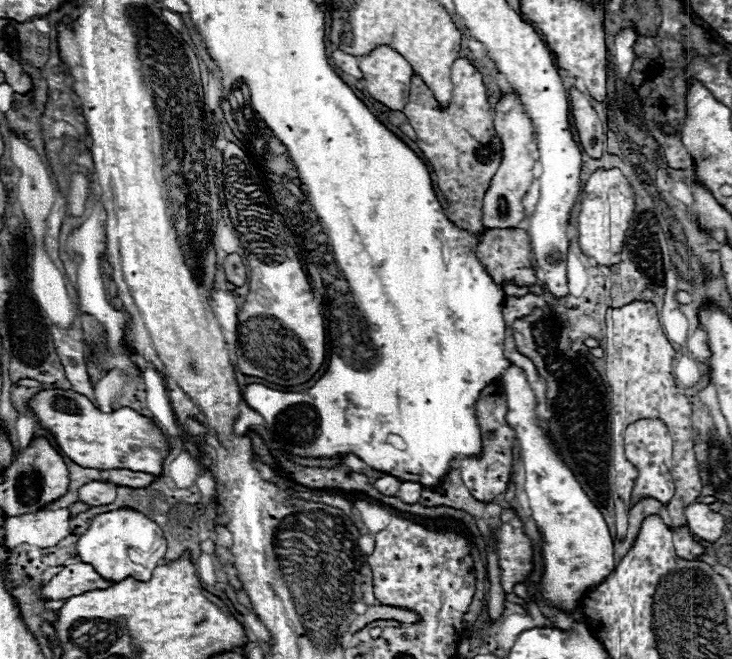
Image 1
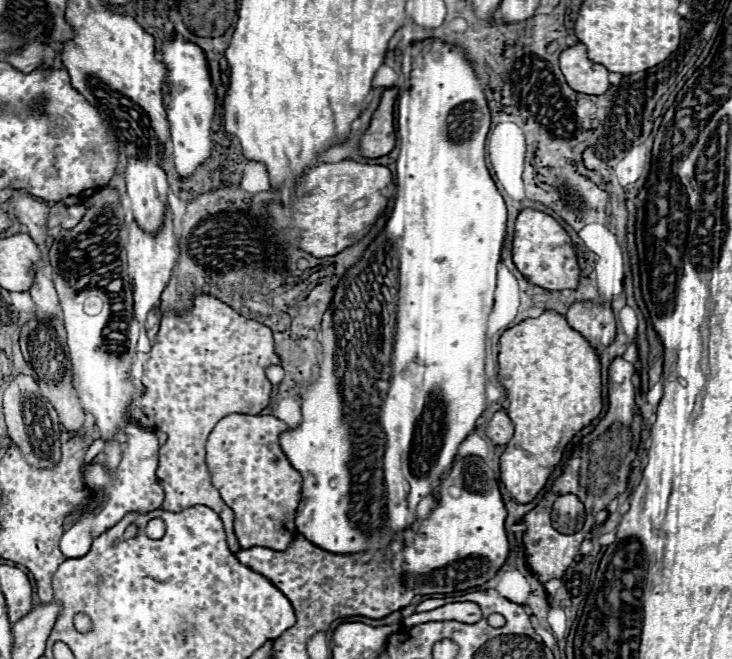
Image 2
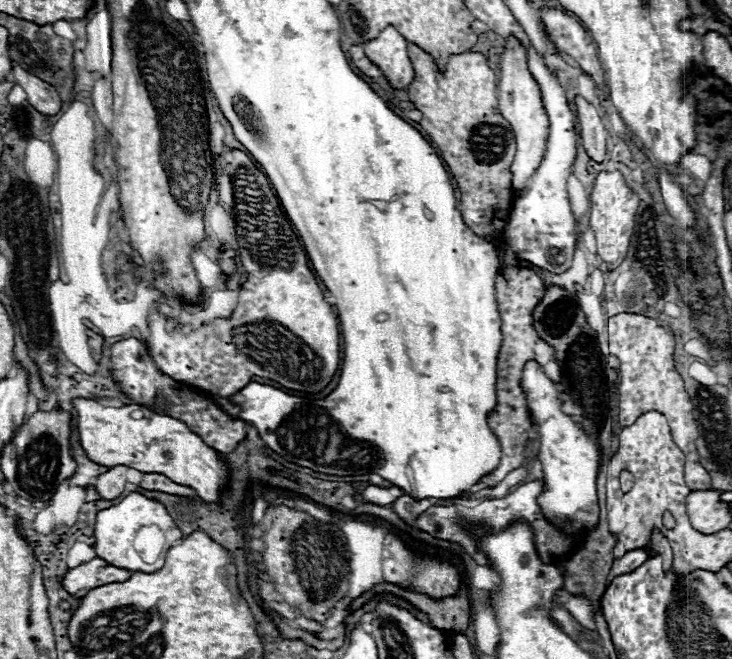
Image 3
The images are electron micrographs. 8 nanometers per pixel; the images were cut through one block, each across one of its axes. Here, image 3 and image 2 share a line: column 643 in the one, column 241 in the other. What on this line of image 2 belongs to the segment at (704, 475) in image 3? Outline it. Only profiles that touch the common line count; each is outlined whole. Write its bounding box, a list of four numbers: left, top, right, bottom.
[134,294,280,552]

